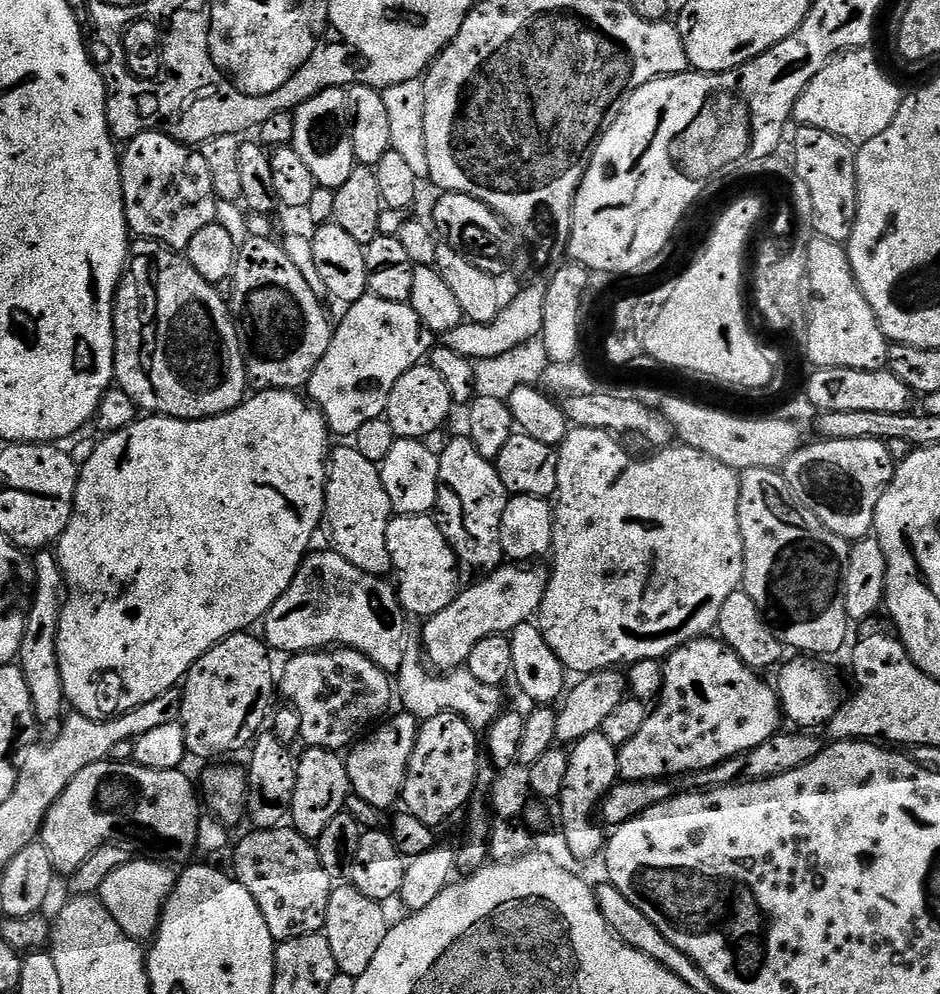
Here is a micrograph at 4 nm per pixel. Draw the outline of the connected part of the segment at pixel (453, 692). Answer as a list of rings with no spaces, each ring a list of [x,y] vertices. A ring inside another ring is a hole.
[[[409,650],[404,653],[404,661],[398,673],[398,700],[404,703],[403,711],[415,716],[420,722],[438,714],[453,712],[455,716],[461,716],[471,728],[489,729],[505,707],[503,691],[486,686],[486,682],[478,682],[478,678],[466,670],[437,674],[425,663],[421,653],[416,652]]]

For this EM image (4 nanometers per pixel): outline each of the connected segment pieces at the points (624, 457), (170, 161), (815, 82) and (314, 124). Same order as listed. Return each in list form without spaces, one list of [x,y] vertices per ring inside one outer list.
[[[573,427],[567,434],[563,442],[558,445],[556,457],[558,458],[558,486],[554,497],[554,511],[552,513],[552,551],[550,553],[550,561],[552,560],[552,568],[550,567],[550,575],[548,577],[548,589],[540,603],[538,613],[538,623],[542,630],[542,638],[546,638],[550,650],[554,650],[554,654],[558,654],[558,658],[563,662],[564,667],[572,674],[587,674],[589,672],[602,672],[605,668],[616,668],[617,666],[631,666],[637,664],[640,660],[658,660],[663,661],[674,650],[678,650],[686,642],[698,640],[702,636],[707,636],[715,629],[718,622],[718,614],[722,611],[722,605],[726,602],[726,598],[730,598],[730,594],[734,594],[743,585],[744,582],[744,551],[742,550],[742,530],[738,522],[738,498],[740,497],[740,472],[737,469],[726,466],[722,462],[718,462],[718,458],[710,458],[710,454],[706,454],[702,450],[694,450],[687,446],[664,446],[653,456],[648,456],[645,460],[635,460],[622,445],[619,444],[617,437],[606,430],[594,430],[593,428],[577,428]]]
[[[162,131],[143,132],[127,141],[120,156],[120,177],[126,222],[133,237],[155,240],[183,253],[198,230],[217,223],[218,201],[206,158],[195,147],[181,144],[173,136]]]
[[[849,50],[814,74],[810,86],[802,90],[794,106],[792,120],[801,128],[826,130],[826,134],[834,134],[859,146],[870,142],[870,138],[878,138],[878,134],[894,122],[901,99],[902,91],[880,69],[872,50]]]
[[[327,88],[295,109],[291,147],[296,149],[298,158],[306,162],[319,187],[340,188],[342,182],[346,182],[346,178],[350,178],[350,174],[358,167],[354,142],[350,142],[348,133],[349,123],[348,93],[342,88]]]

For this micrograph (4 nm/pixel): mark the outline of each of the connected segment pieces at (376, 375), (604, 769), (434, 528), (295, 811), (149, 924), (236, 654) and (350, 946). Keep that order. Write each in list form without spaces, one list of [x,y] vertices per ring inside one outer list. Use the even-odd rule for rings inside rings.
[[[367,294],[343,310],[344,317],[341,318],[340,324],[338,320],[335,325],[330,346],[326,354],[322,354],[322,362],[318,362],[318,366],[314,366],[310,374],[306,385],[306,396],[320,409],[324,421],[328,424],[328,431],[333,437],[352,438],[358,430],[362,430],[365,422],[374,422],[384,416],[386,402],[390,402],[390,390],[394,390],[400,377],[398,367],[396,368],[396,348],[427,349],[433,343],[434,336],[433,333],[422,330],[418,314],[412,309],[411,303],[391,304],[386,298]]]
[[[600,731],[586,734],[577,740],[568,752],[570,767],[558,797],[560,824],[564,827],[564,844],[576,860],[592,860],[601,855],[606,847],[606,832],[598,823],[598,809],[604,803],[604,796],[620,780],[618,770],[618,749],[614,742],[606,739]],[[597,824],[597,825],[596,825]],[[600,828],[601,829],[600,829]]]
[[[393,515],[386,530],[386,546],[390,550],[391,575],[396,576],[396,595],[400,597],[400,605],[409,617],[427,618],[446,610],[446,606],[454,602],[462,590],[461,569],[450,542],[446,542],[442,530],[431,515]]]
[[[308,748],[305,756],[299,757],[296,769],[298,778],[294,786],[294,798],[290,813],[291,827],[313,842],[320,839],[322,830],[334,822],[339,812],[345,811],[344,804],[353,791],[347,774],[345,757],[339,752],[328,752],[324,748]]]
[[[133,858],[128,864],[118,866],[106,878],[106,882],[102,883],[98,893],[98,898],[104,903],[114,922],[118,922],[126,935],[137,942],[148,942],[155,937],[164,904],[168,901],[172,889],[176,887],[178,879],[177,873],[172,873],[173,869],[167,863],[155,858],[143,859]]]
[[[235,632],[226,637],[202,654],[184,677],[179,723],[184,726],[189,757],[212,762],[227,757],[227,752],[245,751],[269,723],[272,699],[278,696],[278,680],[274,672],[272,676],[267,643],[259,635],[252,635]]]
[[[344,882],[333,887],[330,906],[326,906],[326,922],[322,934],[330,942],[337,972],[354,977],[366,974],[370,961],[374,959],[374,954],[378,954],[378,946],[382,946],[382,938],[386,938],[390,927],[390,919],[384,913],[384,908],[383,903],[366,898],[366,894],[352,887],[351,883]]]

